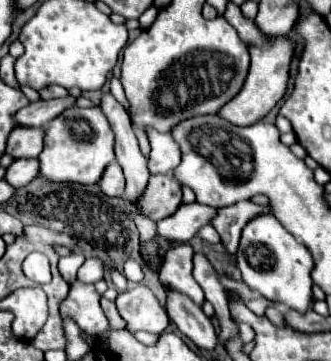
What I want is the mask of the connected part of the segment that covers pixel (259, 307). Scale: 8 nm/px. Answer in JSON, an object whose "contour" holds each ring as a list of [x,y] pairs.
{"contour":[[[260,297],[256,300],[250,301],[246,303],[246,306],[256,315],[262,316],[264,315],[266,309],[270,305],[274,305],[274,302],[268,301],[264,299],[264,297]]]}

